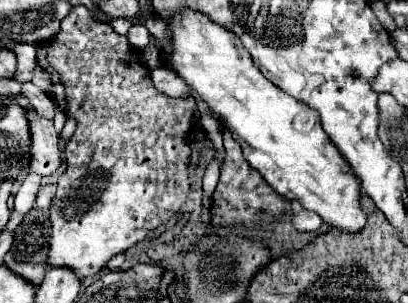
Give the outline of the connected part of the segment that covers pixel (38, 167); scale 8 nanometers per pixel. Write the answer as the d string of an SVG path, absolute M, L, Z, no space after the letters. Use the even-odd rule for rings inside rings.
M31 116L31 132L33 132L33 160L31 160L31 172L39 176L55 176L61 160L59 150L59 134L53 128L51 120L41 120L39 116Z

